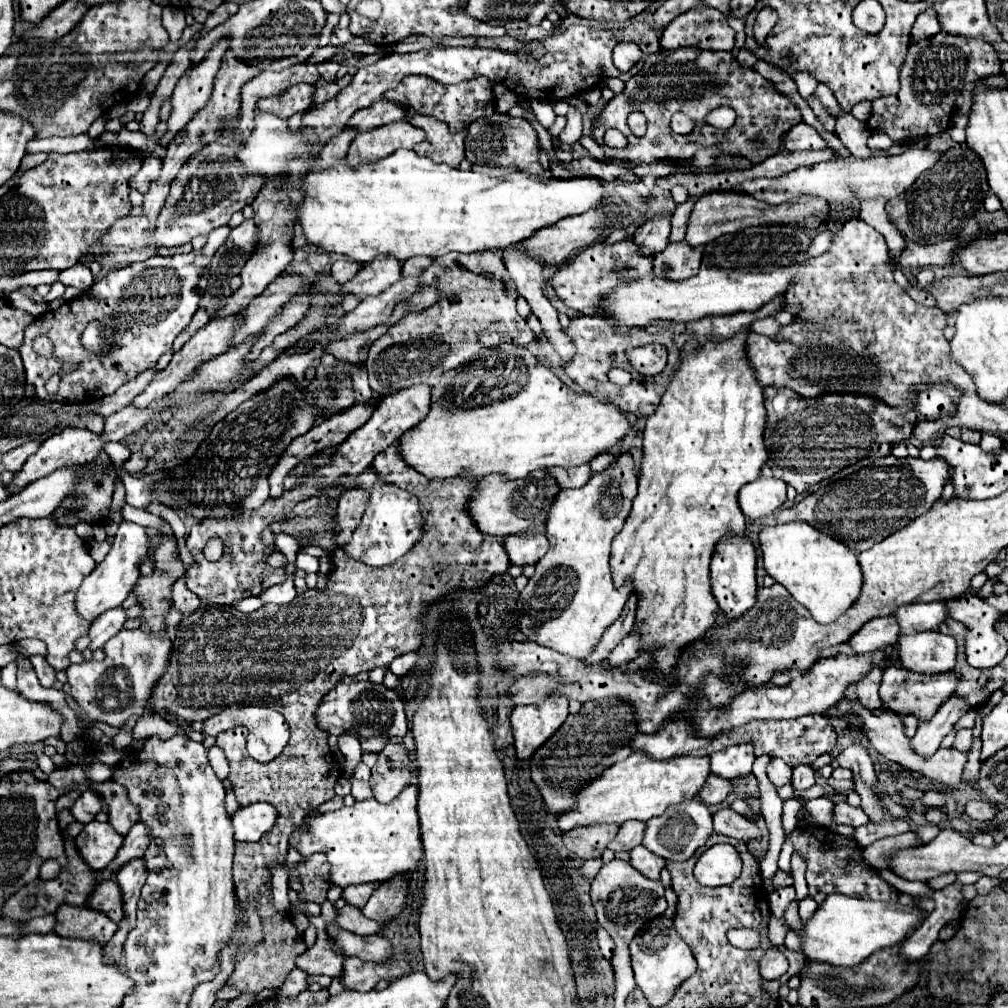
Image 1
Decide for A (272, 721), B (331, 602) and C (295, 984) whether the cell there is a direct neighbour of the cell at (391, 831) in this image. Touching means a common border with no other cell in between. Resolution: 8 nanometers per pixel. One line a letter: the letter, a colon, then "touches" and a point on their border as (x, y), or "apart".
A: apart
B: touches (292, 832)
C: apart

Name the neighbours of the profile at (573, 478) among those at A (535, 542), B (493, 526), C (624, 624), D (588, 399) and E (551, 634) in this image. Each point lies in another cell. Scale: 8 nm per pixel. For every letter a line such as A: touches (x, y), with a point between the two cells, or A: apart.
A: apart
B: touches (554, 479)
C: apart
D: touches (568, 466)
E: touches (577, 487)

